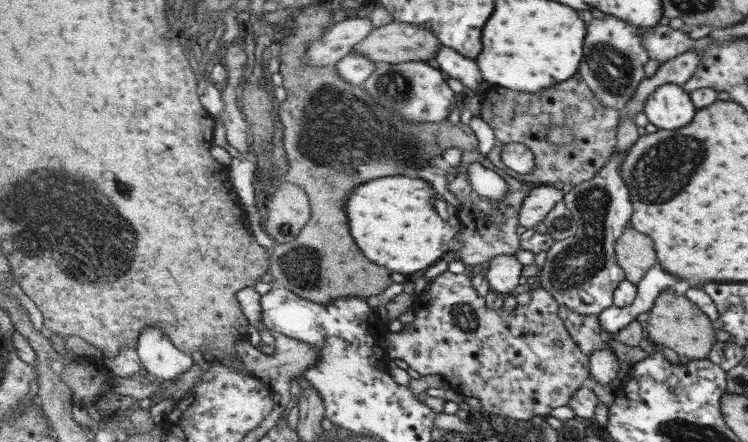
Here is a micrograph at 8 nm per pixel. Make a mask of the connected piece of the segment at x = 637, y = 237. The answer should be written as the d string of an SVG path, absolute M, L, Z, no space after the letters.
M625 228L614 246L618 266L626 272L626 279L638 284L654 264L656 254L652 240L632 228Z

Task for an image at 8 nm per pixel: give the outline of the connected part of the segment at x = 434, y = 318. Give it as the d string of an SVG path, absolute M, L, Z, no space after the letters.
M444 271L440 276L435 278L430 290L422 294L420 304L422 304L422 308L426 309L426 314L416 314L418 318L414 319L412 324L408 323L402 331L390 334L388 342L389 360L400 358L424 376L428 376L428 374L440 374L449 382L453 390L458 390L458 392L462 392L466 396L472 396L472 398L478 398L484 411L509 416L518 420L532 420L536 416L548 417L554 408L560 408L561 405L566 406L570 403L570 400L574 399L574 395L578 394L578 391L586 386L588 356L582 350L581 344L574 339L573 333L570 332L568 325L566 325L566 321L562 319L561 301L549 289L539 285L536 285L530 294L531 302L525 304L523 307L517 306L514 312L506 311L504 308L492 308L486 303L486 298L478 292L478 289L474 286L473 278L468 276L468 274L455 274Z

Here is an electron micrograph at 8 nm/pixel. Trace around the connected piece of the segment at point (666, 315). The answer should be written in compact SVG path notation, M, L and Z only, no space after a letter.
M660 292L658 300L654 302L650 310L648 322L643 323L646 326L645 332L648 332L648 338L654 340L656 344L662 344L666 348L671 348L679 356L686 356L691 360L706 359L712 350L712 344L716 339L716 330L710 322L710 318L696 308L694 302L690 302L686 296L676 294L676 292Z

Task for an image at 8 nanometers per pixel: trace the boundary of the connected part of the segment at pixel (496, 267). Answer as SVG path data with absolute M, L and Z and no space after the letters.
M502 254L496 260L492 260L488 269L488 278L498 294L512 295L520 286L522 270L524 265L517 254Z

